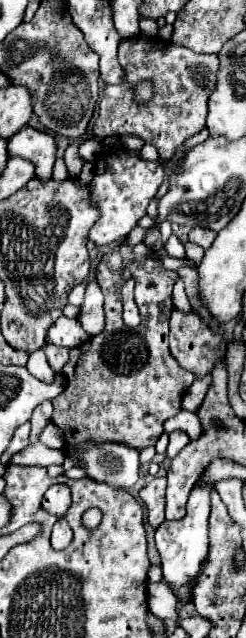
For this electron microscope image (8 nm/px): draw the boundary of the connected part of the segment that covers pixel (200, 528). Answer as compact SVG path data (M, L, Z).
M194 488L188 498L188 514L176 522L164 522L156 530L156 548L162 560L162 580L174 592L180 604L192 600L192 582L200 572L208 554L208 516L210 516L210 492L206 488Z

